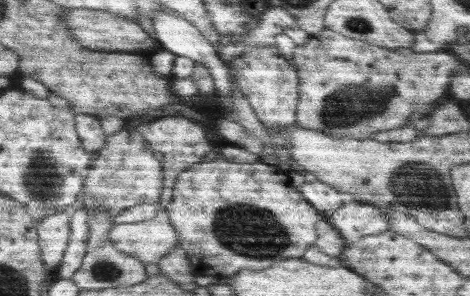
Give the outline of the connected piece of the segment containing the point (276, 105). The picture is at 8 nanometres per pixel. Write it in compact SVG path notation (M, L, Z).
M278 46L249 47L240 57L228 62L235 73L237 86L264 126L282 128L296 126L299 77L296 67L282 55Z

